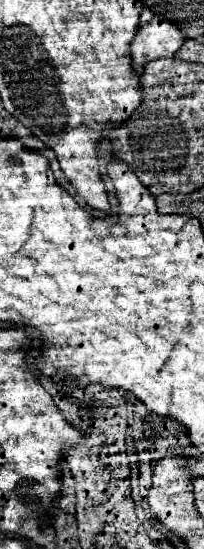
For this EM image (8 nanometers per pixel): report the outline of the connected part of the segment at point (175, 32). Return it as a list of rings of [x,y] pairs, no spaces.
[[[154,16],[140,25],[132,40],[132,66],[144,68],[150,60],[174,58],[184,40],[176,24],[170,24],[163,16]]]

